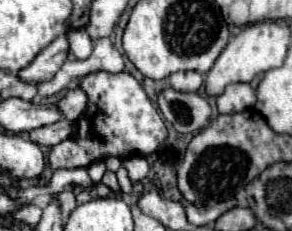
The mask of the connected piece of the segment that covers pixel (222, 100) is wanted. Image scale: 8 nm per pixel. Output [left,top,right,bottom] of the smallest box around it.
[217,83,257,115]

